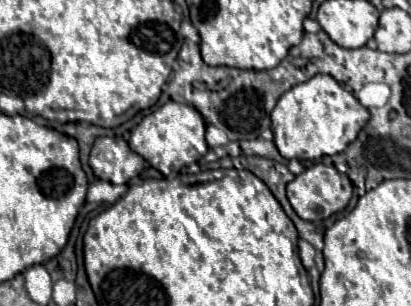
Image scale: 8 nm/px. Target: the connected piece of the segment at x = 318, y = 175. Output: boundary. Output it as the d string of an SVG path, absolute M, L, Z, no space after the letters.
M313 164L311 168L307 168L303 174L295 176L293 182L287 184L287 198L293 206L293 210L309 222L319 222L329 218L331 214L341 212L349 200L351 200L351 192L353 192L353 184L351 180L343 174L335 170L335 166L327 166L327 164Z

